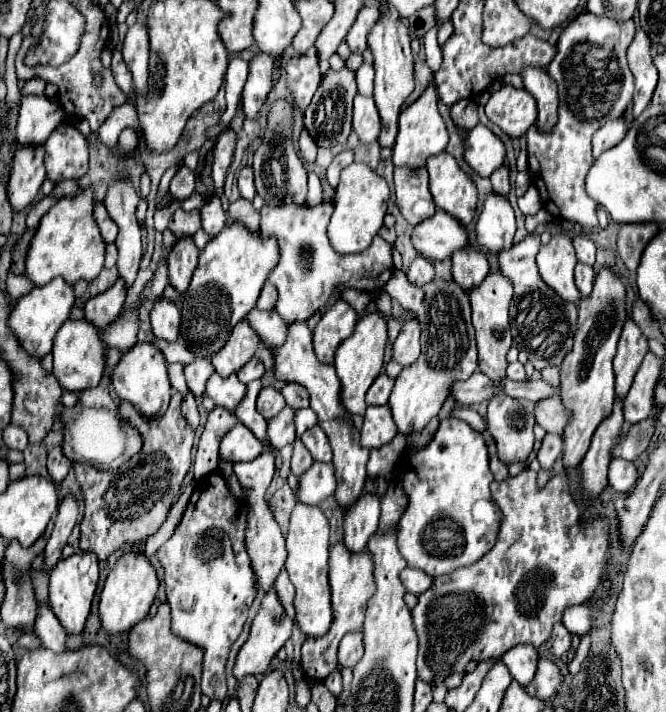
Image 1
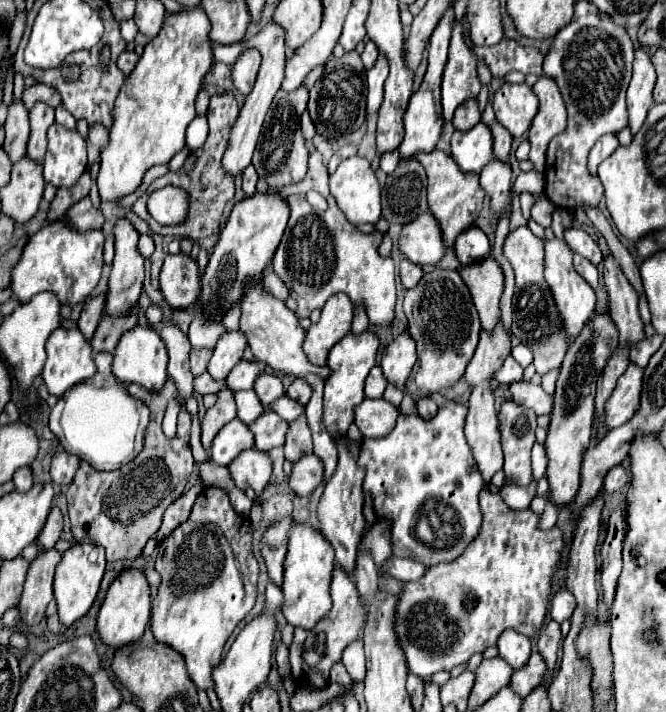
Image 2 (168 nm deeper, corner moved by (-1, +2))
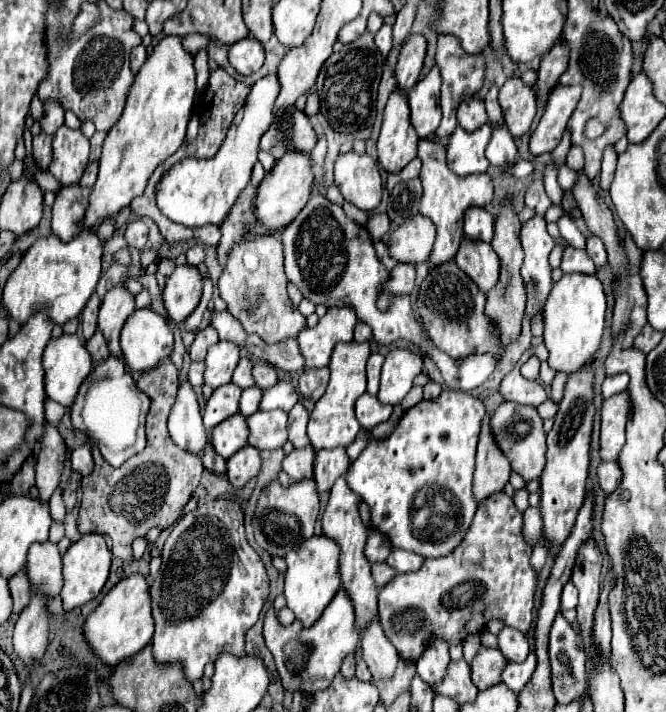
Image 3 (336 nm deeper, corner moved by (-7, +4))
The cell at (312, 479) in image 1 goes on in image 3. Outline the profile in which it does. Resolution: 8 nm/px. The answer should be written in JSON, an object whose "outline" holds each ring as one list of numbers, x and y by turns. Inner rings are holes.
{"outline":[[313,446,295,448,283,458,283,470,289,474,291,480,311,478,313,476,313,462,315,462,315,450]]}

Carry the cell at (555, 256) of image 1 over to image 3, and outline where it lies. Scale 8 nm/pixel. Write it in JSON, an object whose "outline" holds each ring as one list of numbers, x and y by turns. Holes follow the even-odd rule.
{"outline":[[563,274,553,286,543,308,543,340,549,350,549,366,567,376,579,372,595,358,605,328,605,292,597,276]]}

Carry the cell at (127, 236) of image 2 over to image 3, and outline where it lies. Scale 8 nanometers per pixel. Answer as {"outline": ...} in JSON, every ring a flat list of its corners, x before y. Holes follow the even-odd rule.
{"outline":[[117,286,109,290,101,302,99,330,103,332,107,340,109,352,117,358,123,358,123,352,119,346,119,332,133,310,135,310,135,300,133,300,133,294,129,294,125,286]]}

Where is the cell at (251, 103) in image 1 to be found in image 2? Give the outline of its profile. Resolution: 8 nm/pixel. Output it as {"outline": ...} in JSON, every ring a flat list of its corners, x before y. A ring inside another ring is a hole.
{"outline":[[255,48,245,50,237,58,237,62,233,64,233,84,239,90,239,94,249,96,259,72,259,64,261,64,261,56,259,56,259,50]]}

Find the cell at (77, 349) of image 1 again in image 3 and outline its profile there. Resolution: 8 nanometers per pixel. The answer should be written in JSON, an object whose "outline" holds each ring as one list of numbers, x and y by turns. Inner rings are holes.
{"outline":[[63,334,47,344,43,370,47,398,69,408,77,398,79,386,91,374,93,362,75,334]]}

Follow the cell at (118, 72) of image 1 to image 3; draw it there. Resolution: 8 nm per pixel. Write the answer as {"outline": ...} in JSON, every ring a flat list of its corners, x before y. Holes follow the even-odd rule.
{"outline":[[137,46,137,48,133,48,133,52,131,52,130,55,131,72,137,74,139,68,145,64,145,60,147,60,147,50,145,50,145,46]]}

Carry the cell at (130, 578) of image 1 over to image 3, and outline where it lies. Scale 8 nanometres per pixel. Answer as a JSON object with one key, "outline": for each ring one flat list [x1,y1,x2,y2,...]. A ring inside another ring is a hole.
{"outline":[[133,574,133,576,127,576,121,582,117,582,105,594,101,604,85,618,85,622,83,622,83,636,85,636,87,644,89,644,89,648,93,650,93,654,99,656,101,662,107,664,107,666,115,666,121,660,125,660,125,658,137,654,139,650,143,650,153,638,153,616,151,616,151,598,149,598,149,584,147,584,147,580,141,574]]}

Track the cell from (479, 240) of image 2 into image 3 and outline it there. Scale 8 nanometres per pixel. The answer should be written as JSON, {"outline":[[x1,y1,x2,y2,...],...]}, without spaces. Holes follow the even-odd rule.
{"outline":[[473,206,473,208,465,210,465,236,473,238,473,240,491,242,493,222,495,222,495,218,485,208]]}

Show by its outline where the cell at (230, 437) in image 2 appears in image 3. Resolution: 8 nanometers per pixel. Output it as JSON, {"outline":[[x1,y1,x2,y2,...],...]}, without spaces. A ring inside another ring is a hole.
{"outline":[[237,412,211,430,211,444,213,450,227,460,231,454,247,444,247,436,249,430,245,426,245,418]]}

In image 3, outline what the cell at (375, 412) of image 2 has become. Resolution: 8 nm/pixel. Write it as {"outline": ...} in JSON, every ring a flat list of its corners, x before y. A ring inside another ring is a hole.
{"outline":[[365,392,363,396,359,396,359,400,355,402,355,412,357,412,357,420,361,424,361,428,371,430,373,426,389,420,393,408,385,406,381,402,377,402,375,396,371,396,369,392]]}

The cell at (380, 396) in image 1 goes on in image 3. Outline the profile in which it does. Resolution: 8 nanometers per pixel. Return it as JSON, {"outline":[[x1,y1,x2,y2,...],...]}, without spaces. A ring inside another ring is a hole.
{"outline":[[371,354,367,360,367,392,377,394,379,390,379,374,383,366,383,356,381,354]]}

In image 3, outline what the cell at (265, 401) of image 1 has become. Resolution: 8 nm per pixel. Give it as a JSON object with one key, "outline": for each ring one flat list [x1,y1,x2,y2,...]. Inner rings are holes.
{"outline":[[255,364,253,366,253,378,261,390,273,386,277,382,277,372,271,364]]}

